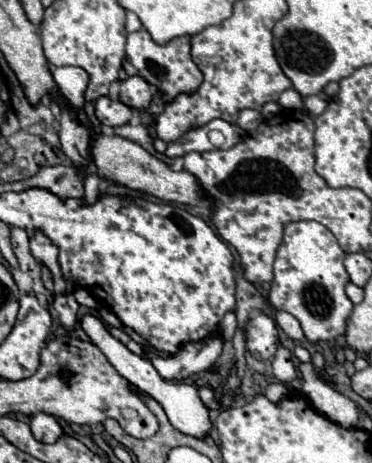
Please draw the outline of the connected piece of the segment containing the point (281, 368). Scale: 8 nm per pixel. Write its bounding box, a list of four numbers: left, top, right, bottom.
[272,346,298,384]

